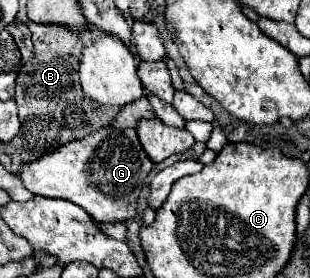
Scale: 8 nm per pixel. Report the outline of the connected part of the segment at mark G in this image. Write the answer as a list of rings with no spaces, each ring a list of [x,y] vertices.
[[[110,126],[110,128],[102,128],[102,130],[92,132],[92,134],[84,136],[82,140],[66,142],[64,146],[38,158],[36,162],[24,164],[22,170],[16,174],[20,176],[22,186],[36,196],[62,198],[62,200],[74,202],[80,208],[84,208],[98,222],[126,222],[126,220],[136,216],[136,196],[140,194],[142,182],[146,180],[152,166],[154,164],[150,162],[150,158],[146,156],[146,152],[140,146],[136,130],[132,130],[132,128],[118,130],[118,128]]]

